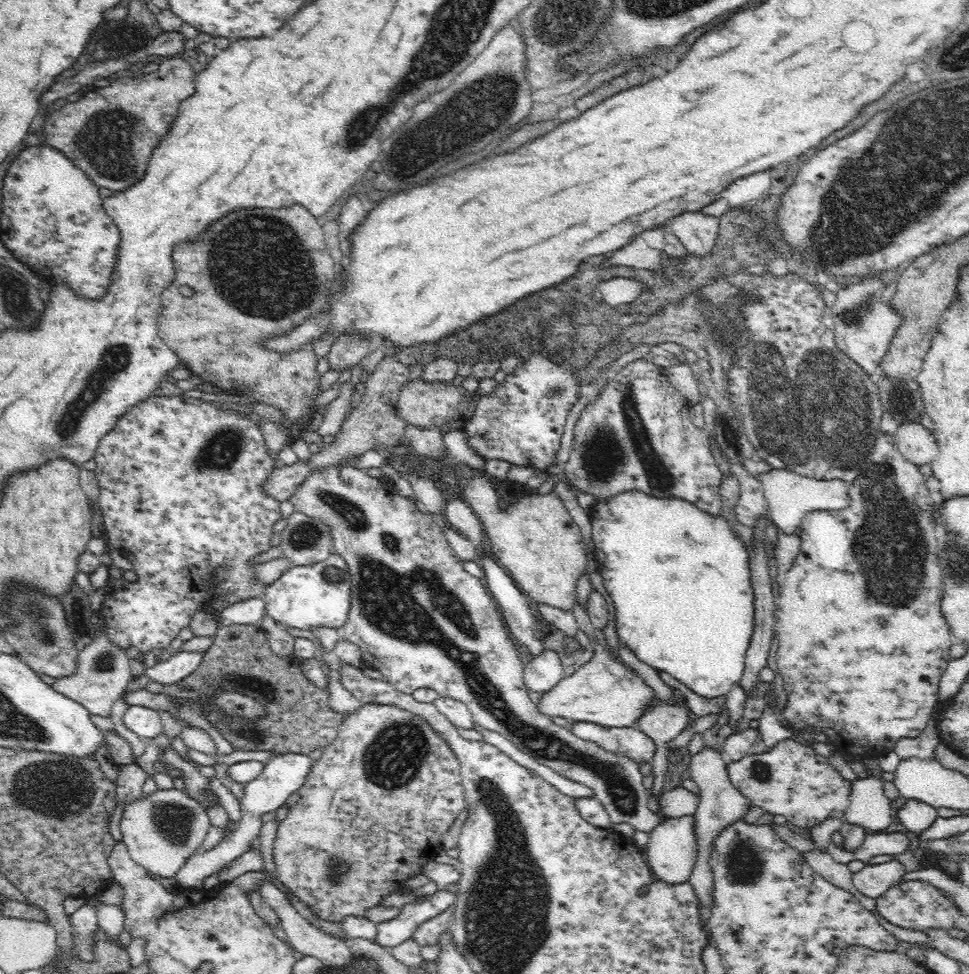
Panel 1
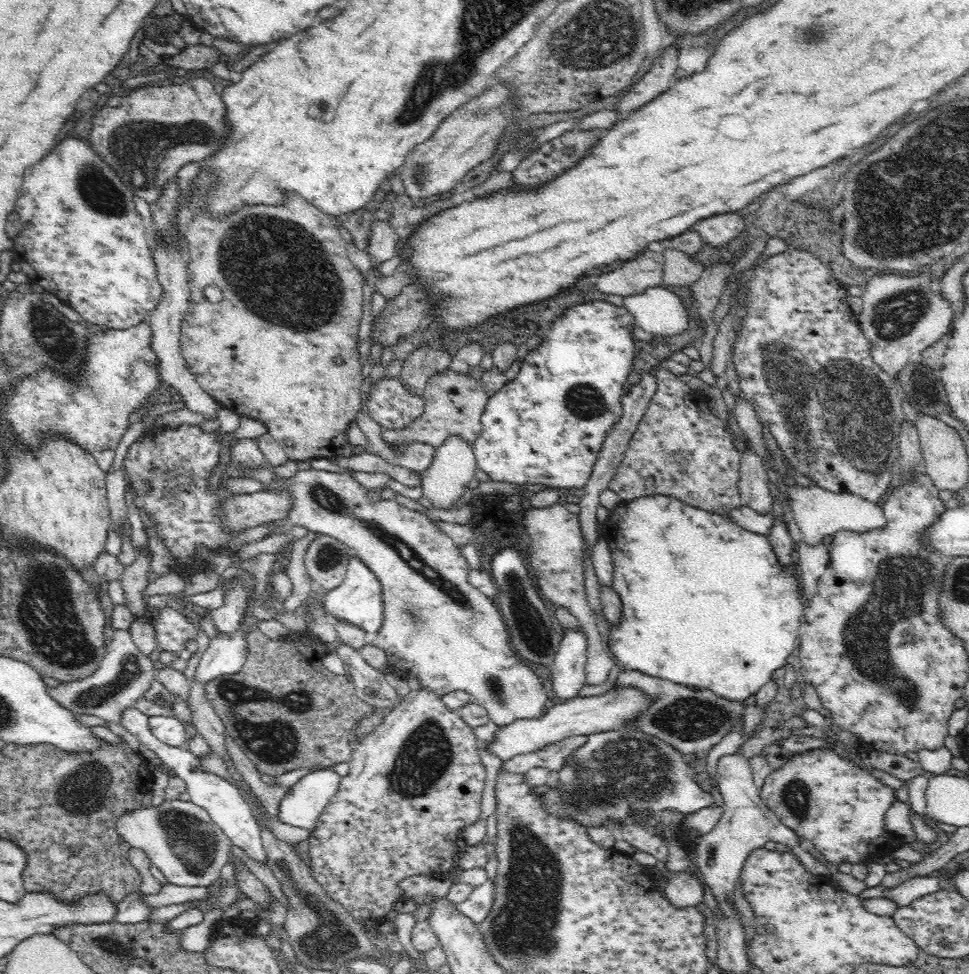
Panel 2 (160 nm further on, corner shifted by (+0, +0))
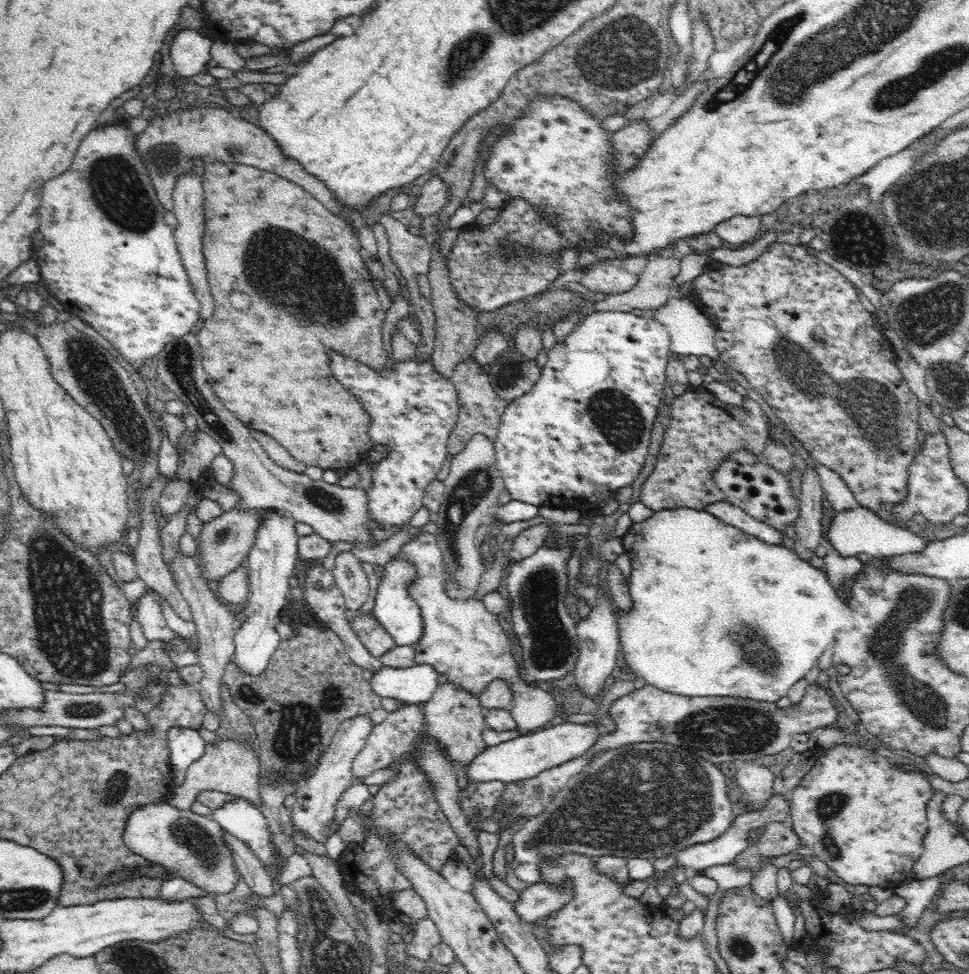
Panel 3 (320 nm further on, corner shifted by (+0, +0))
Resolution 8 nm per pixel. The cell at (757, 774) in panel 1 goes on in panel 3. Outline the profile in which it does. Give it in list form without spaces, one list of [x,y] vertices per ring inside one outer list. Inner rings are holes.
[[[879,738],[875,739],[875,746],[878,746],[879,749],[868,747],[868,745],[835,745],[824,751],[815,762],[812,762],[811,770],[802,778],[800,785],[788,796],[787,801],[790,805],[790,814],[792,814],[794,830],[800,838],[801,845],[812,849],[814,853],[813,858],[822,861],[822,863],[826,863],[828,867],[830,867],[830,870],[833,870],[836,876],[848,885],[853,885],[854,887],[864,885],[865,887],[869,887],[870,890],[877,888],[893,889],[898,888],[902,882],[910,882],[910,880],[916,878],[914,863],[920,860],[920,858],[924,858],[924,854],[926,854],[923,839],[928,832],[927,806],[939,793],[933,788],[931,780],[928,781],[928,778],[922,775],[922,772],[917,769],[912,769],[911,771],[905,770],[894,761],[893,757],[900,754],[900,750],[890,748],[889,745],[881,742]]]

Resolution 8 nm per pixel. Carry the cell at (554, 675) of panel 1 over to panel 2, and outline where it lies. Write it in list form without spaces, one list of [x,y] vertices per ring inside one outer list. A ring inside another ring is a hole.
[[[581,627],[565,629],[555,662],[551,668],[551,685],[564,699],[578,697],[587,684],[586,665],[589,655],[589,636]]]

